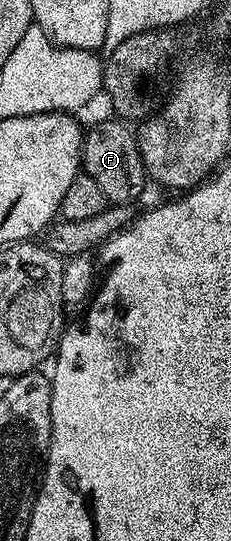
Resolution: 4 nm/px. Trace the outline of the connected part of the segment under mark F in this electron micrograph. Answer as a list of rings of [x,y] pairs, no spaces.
[[[97,121],[86,128],[81,143],[81,164],[83,171],[99,183],[106,202],[114,205],[133,203],[133,200],[145,189],[147,174],[141,152],[137,146],[136,132],[121,121]]]

